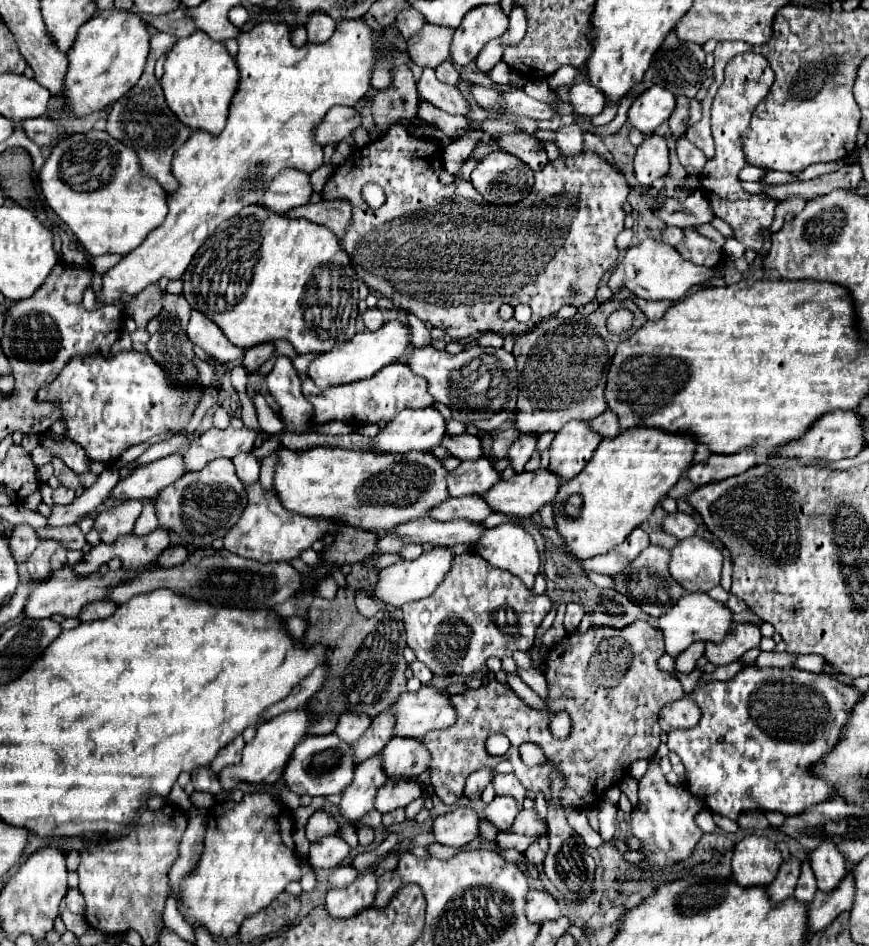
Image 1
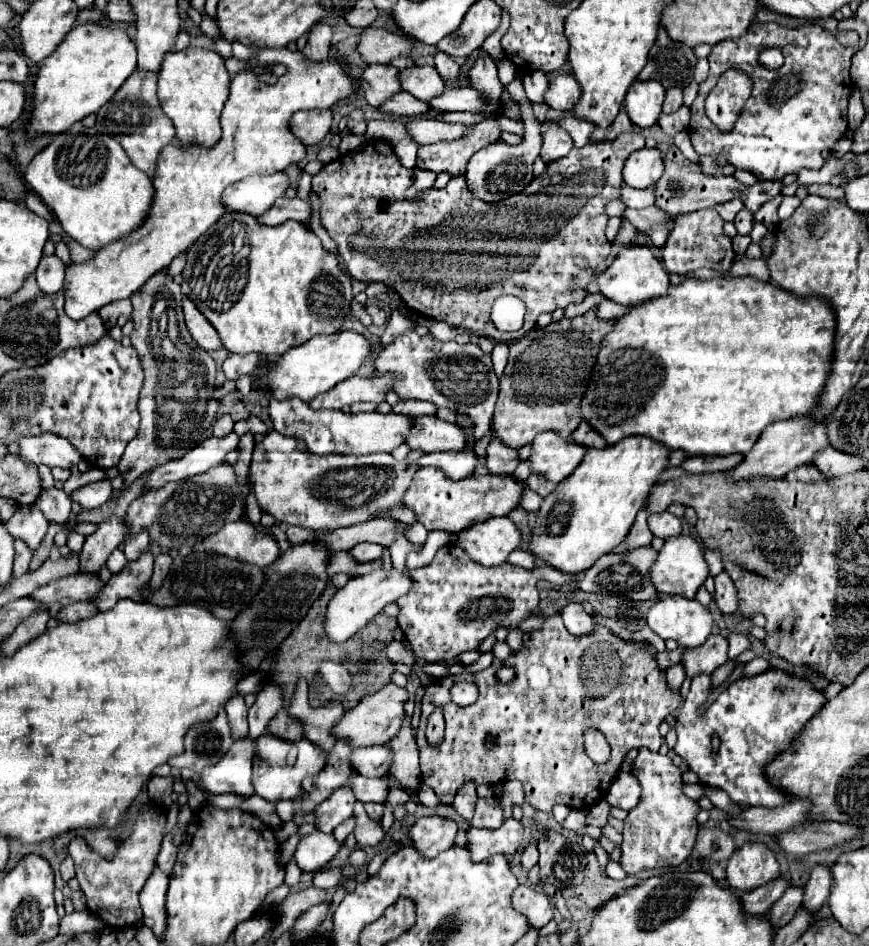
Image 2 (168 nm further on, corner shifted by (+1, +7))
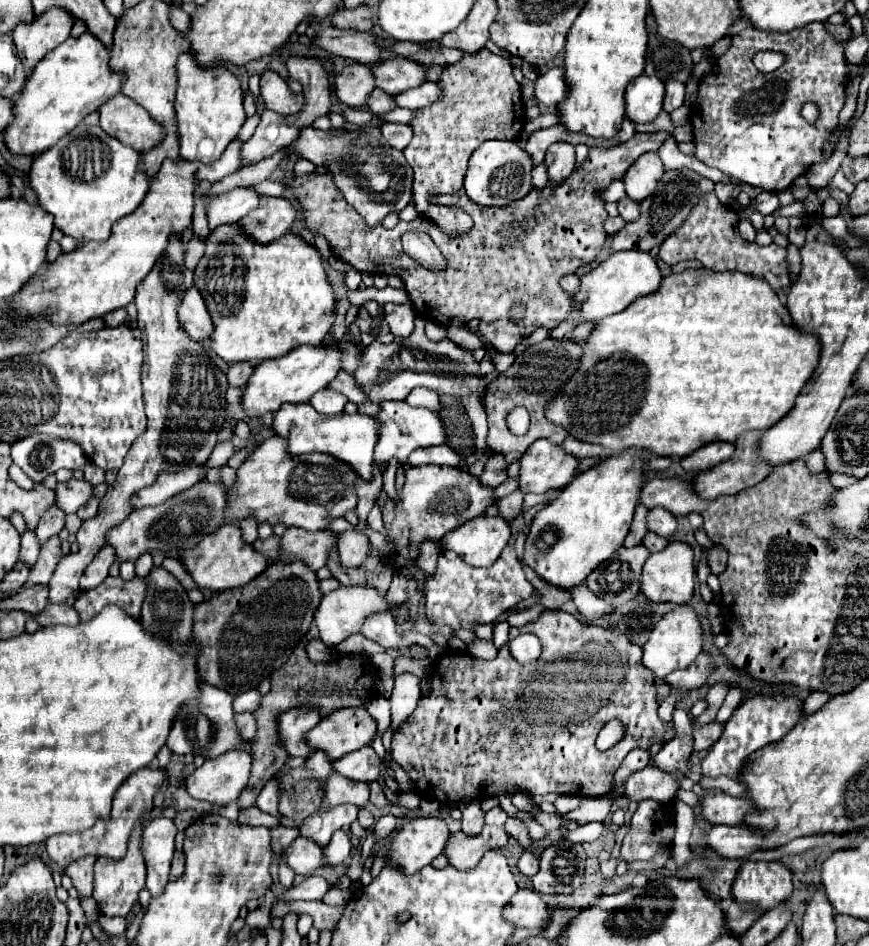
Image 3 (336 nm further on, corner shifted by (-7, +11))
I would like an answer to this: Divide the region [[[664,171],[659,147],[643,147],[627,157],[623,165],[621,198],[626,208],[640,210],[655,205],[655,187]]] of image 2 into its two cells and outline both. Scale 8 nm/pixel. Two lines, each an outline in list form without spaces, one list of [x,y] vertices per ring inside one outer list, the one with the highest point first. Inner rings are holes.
[[[643,147],[627,157],[623,165],[624,183],[630,188],[654,188],[664,171],[664,155],[659,147]]]
[[[624,183],[621,188],[620,200],[623,201],[626,208],[635,208],[636,210],[655,205],[655,187],[630,188]]]

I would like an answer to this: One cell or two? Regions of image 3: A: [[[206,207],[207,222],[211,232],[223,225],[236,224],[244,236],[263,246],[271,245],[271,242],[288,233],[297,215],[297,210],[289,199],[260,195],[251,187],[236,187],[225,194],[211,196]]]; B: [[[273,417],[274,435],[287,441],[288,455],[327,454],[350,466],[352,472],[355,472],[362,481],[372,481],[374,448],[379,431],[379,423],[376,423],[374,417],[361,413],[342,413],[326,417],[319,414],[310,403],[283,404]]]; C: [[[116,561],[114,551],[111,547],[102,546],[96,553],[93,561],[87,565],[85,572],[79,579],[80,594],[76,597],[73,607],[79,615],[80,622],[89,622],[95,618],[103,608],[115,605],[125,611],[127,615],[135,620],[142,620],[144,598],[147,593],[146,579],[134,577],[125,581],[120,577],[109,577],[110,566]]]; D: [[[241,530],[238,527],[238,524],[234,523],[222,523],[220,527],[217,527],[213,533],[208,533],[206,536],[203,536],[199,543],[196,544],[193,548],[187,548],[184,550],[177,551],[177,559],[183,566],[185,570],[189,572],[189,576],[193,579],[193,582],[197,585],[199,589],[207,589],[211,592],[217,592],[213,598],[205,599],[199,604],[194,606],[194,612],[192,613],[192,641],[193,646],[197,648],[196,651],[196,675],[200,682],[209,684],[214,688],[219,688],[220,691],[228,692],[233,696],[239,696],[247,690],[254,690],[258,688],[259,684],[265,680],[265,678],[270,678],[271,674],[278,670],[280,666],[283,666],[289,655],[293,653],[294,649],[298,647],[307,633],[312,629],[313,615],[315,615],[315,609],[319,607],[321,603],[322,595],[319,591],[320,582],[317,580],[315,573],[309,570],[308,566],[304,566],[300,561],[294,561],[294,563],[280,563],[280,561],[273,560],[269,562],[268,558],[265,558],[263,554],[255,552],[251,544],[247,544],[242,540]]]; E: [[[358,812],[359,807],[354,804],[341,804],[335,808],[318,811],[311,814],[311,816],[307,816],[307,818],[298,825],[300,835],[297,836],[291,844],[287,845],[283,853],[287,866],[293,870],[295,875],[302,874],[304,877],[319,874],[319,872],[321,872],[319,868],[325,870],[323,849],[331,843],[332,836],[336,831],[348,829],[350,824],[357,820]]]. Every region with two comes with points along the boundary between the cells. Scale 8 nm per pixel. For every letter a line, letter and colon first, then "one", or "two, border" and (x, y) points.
A: two, border (260, 195), (258, 204), (236, 223)
B: one
C: two, border (108, 576), (96, 587), (80, 591)
D: two, border (269, 562), (249, 582), (240, 587), (231, 587), (217, 593)
E: two, border (300, 835), (309, 838), (322, 849)

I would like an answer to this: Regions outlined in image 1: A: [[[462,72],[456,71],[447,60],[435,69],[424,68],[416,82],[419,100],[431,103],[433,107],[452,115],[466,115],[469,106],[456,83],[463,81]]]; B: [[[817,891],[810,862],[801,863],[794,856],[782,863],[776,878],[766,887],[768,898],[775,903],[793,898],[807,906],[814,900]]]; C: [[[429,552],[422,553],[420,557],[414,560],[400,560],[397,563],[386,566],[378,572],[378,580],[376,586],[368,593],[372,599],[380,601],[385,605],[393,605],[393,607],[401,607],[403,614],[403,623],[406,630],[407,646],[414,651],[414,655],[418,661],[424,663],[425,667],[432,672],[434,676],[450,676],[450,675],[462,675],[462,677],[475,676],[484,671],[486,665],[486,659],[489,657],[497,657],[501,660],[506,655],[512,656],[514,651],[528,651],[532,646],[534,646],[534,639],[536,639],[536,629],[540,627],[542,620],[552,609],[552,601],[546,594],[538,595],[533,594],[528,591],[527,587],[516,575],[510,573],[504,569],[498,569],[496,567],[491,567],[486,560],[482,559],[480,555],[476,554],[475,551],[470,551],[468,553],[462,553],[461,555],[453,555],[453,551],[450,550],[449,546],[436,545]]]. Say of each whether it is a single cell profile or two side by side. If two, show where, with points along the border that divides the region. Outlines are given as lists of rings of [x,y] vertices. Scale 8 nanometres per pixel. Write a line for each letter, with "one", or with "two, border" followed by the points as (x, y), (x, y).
A: two, border (435, 70), (435, 76), (439, 80), (455, 86)
B: two, border (801, 863), (793, 890), (793, 897)
C: two, border (455, 555), (451, 560), (450, 570), (430, 594), (423, 598), (409, 600), (400, 606)

